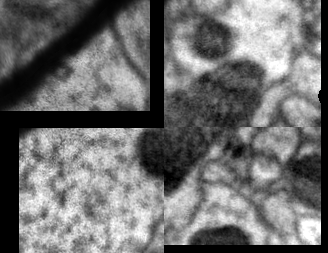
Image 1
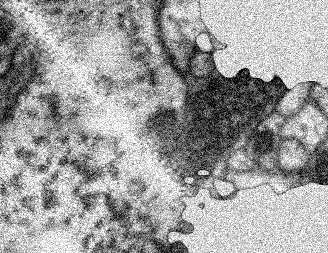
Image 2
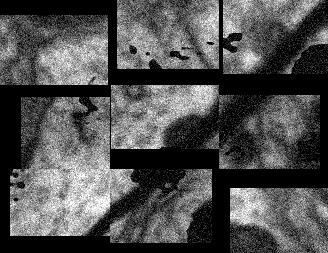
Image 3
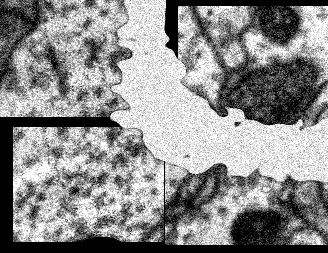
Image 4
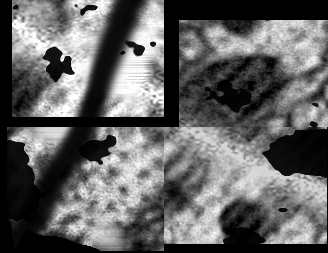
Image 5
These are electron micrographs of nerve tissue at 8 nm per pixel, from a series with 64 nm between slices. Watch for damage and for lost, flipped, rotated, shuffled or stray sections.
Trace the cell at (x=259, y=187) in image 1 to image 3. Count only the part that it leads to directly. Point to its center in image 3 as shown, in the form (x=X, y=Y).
(x=274, y=156)

